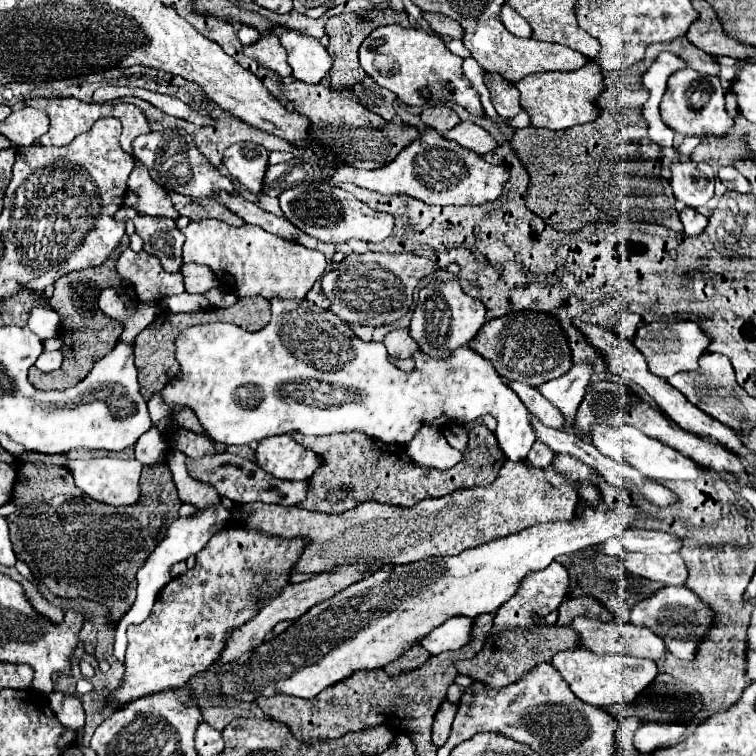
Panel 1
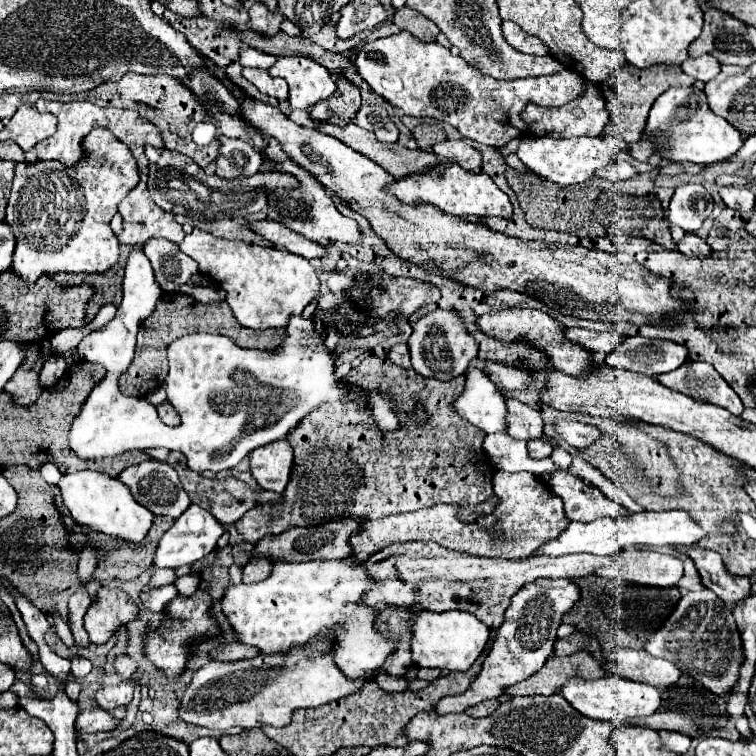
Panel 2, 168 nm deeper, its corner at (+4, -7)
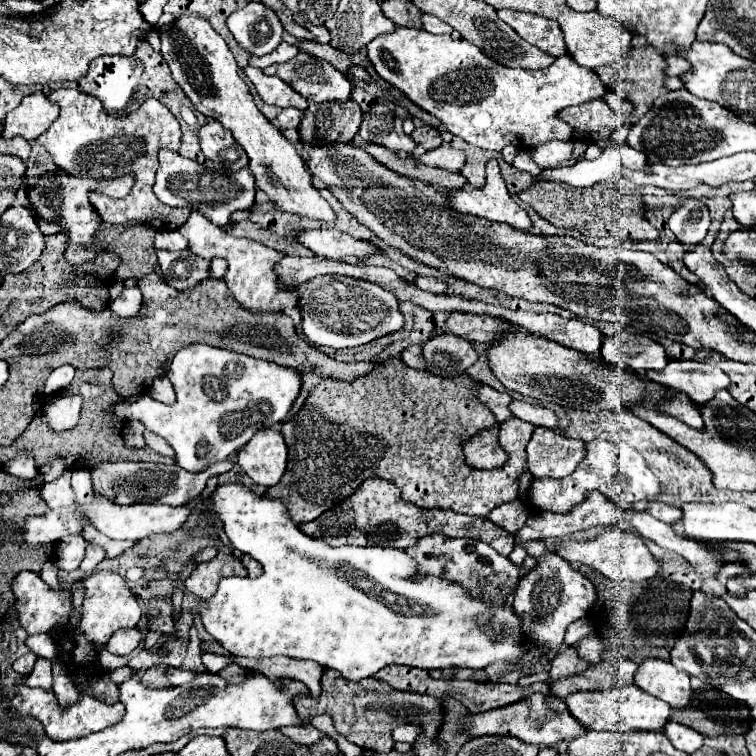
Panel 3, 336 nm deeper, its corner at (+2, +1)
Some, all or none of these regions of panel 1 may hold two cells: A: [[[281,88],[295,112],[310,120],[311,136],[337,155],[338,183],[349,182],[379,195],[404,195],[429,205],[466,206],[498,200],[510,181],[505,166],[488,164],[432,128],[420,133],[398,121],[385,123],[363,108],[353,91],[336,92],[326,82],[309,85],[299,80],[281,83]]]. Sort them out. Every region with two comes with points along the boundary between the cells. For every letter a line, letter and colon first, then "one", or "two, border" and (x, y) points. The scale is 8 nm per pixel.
A: two, border (422, 133), (418, 139), (415, 139), (382, 167), (363, 169), (344, 163), (340, 164)

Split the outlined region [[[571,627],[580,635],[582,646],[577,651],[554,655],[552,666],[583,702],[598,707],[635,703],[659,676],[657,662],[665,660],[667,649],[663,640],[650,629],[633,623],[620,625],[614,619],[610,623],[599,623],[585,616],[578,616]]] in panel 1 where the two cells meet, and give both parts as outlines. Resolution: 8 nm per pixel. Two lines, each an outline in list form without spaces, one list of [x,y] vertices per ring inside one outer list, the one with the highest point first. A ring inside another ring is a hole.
[[[578,616],[571,625],[581,637],[581,645],[598,655],[619,654],[621,656],[633,656],[645,660],[653,660],[655,663],[665,660],[666,644],[648,628],[638,627],[633,623],[620,625],[614,619],[610,623],[599,623],[595,619],[587,619]]]
[[[583,646],[577,651],[559,652],[554,655],[552,666],[566,680],[577,698],[598,707],[635,703],[641,693],[648,690],[653,680],[659,676],[658,665],[653,660],[619,654],[598,655]]]

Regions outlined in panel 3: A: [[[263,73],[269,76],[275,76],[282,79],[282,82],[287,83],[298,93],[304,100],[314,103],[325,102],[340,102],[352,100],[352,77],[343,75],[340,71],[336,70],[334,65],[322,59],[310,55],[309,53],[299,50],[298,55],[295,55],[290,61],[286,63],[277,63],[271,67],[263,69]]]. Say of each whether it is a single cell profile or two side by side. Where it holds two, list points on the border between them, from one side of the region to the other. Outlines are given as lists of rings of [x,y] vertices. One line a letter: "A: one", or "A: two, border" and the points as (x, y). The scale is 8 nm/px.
A: one

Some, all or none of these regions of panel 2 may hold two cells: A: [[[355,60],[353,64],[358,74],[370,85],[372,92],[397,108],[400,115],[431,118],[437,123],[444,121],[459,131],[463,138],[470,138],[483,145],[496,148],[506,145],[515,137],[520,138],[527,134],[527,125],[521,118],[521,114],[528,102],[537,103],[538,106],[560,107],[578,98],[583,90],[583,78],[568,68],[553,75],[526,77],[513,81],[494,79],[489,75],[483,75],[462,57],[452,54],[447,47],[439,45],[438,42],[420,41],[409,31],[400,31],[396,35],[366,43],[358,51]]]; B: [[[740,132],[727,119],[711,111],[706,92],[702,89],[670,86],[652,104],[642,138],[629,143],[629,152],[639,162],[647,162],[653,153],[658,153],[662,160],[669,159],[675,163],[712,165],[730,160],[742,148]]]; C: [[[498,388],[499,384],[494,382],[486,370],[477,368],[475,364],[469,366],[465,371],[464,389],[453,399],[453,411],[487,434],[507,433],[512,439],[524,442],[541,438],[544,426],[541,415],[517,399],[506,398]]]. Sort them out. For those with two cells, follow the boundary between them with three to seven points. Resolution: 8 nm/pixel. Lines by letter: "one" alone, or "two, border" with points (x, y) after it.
A: one
B: one
C: two, border (507, 398), (507, 415), (507, 432)

